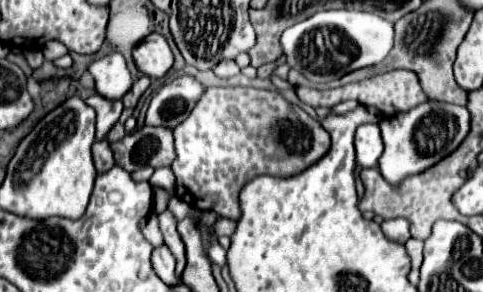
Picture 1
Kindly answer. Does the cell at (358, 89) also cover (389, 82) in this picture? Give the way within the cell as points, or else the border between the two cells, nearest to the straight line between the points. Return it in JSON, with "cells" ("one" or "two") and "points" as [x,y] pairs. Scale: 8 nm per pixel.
{"cells":"one","points":[[373,90]]}

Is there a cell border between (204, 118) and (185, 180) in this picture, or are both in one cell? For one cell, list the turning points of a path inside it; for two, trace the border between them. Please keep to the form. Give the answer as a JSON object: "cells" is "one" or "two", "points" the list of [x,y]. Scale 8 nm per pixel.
{"cells":"one","points":[[213,149],[194,157]]}

